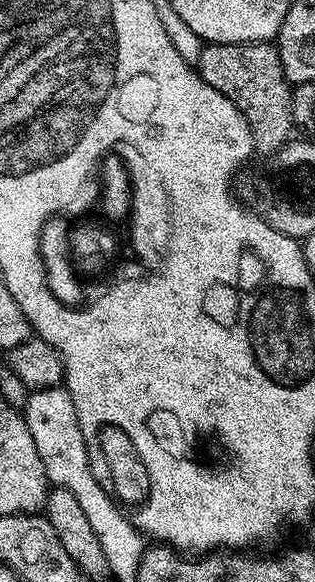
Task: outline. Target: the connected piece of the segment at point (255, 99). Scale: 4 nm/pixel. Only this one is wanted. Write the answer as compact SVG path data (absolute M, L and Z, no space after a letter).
M269 41L246 44L208 44L196 61L200 77L208 85L230 98L242 111L251 128L252 143L257 153L273 155L291 137L293 102L292 86L281 66L279 49Z

